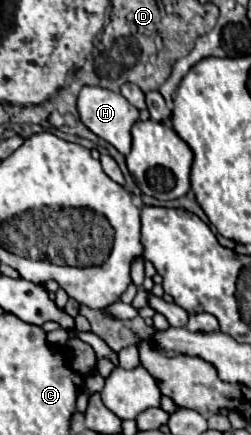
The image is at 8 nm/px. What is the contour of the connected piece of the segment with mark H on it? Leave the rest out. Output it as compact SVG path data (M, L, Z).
M84 86L78 94L78 112L82 122L100 138L104 138L106 142L110 142L120 154L128 154L130 146L132 146L132 136L130 136L130 128L132 124L138 120L138 110L118 92L110 92L106 88L98 88L98 86Z

